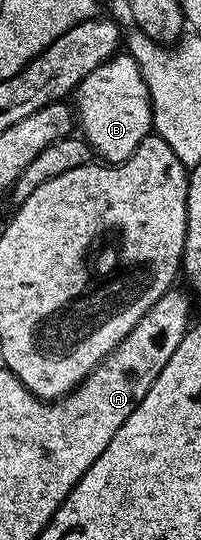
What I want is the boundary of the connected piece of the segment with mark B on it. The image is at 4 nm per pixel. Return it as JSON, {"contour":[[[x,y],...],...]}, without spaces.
{"contour":[[[118,53],[91,71],[76,87],[76,97],[76,118],[81,135],[92,152],[108,164],[119,164],[131,157],[152,132],[151,96],[140,67],[131,54]]]}

